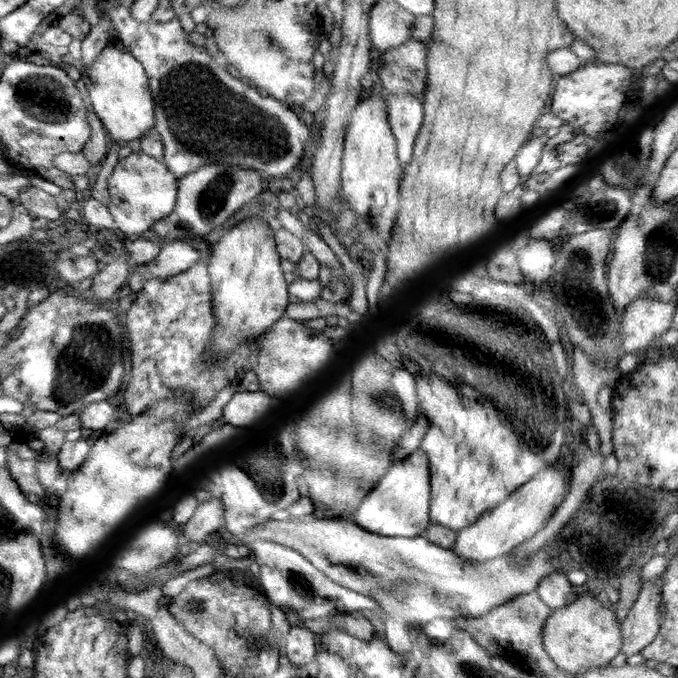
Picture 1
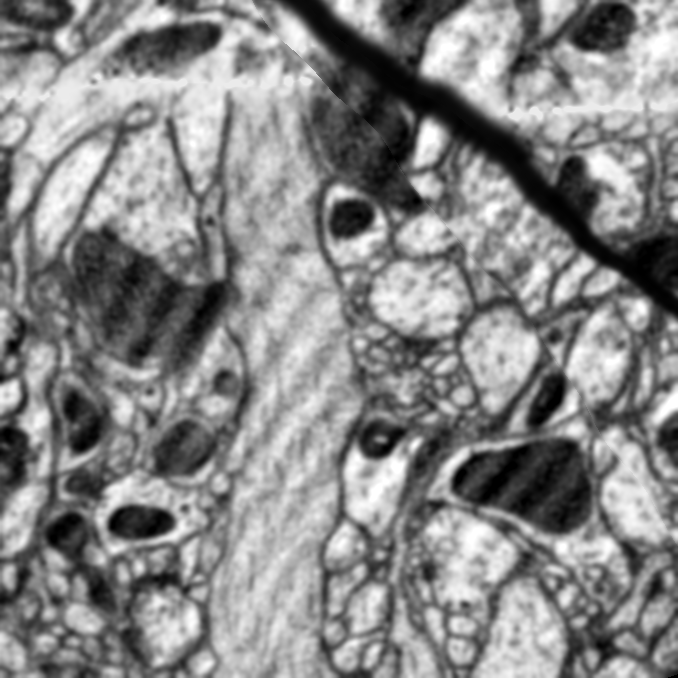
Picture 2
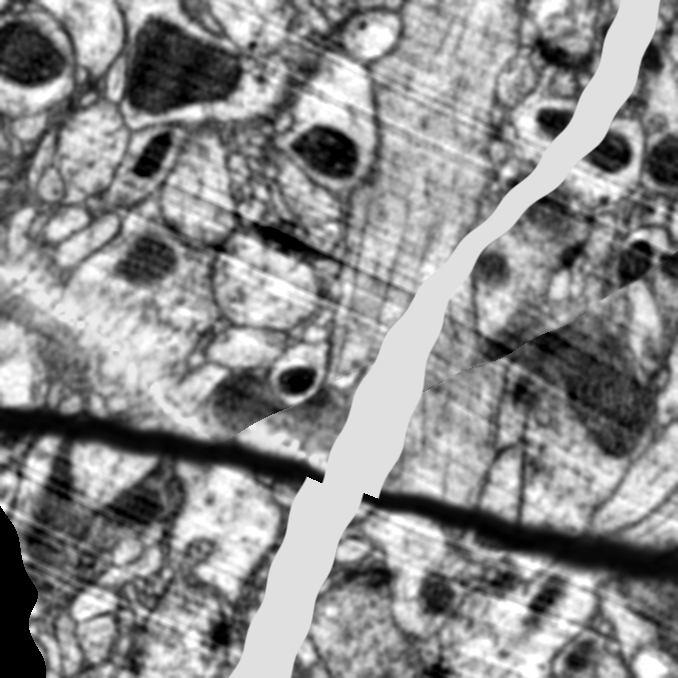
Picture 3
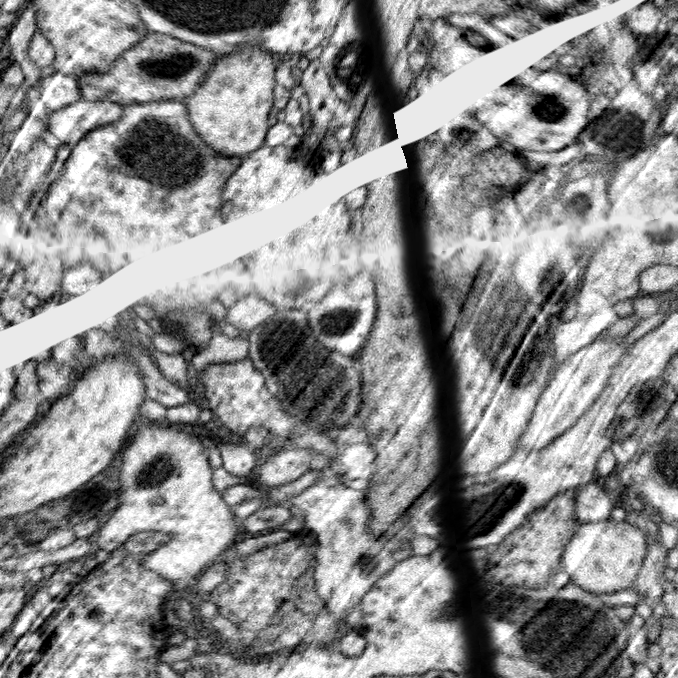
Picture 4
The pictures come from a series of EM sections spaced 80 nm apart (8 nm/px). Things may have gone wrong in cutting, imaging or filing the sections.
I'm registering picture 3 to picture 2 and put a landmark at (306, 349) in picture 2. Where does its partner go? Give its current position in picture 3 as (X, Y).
(389, 262)

